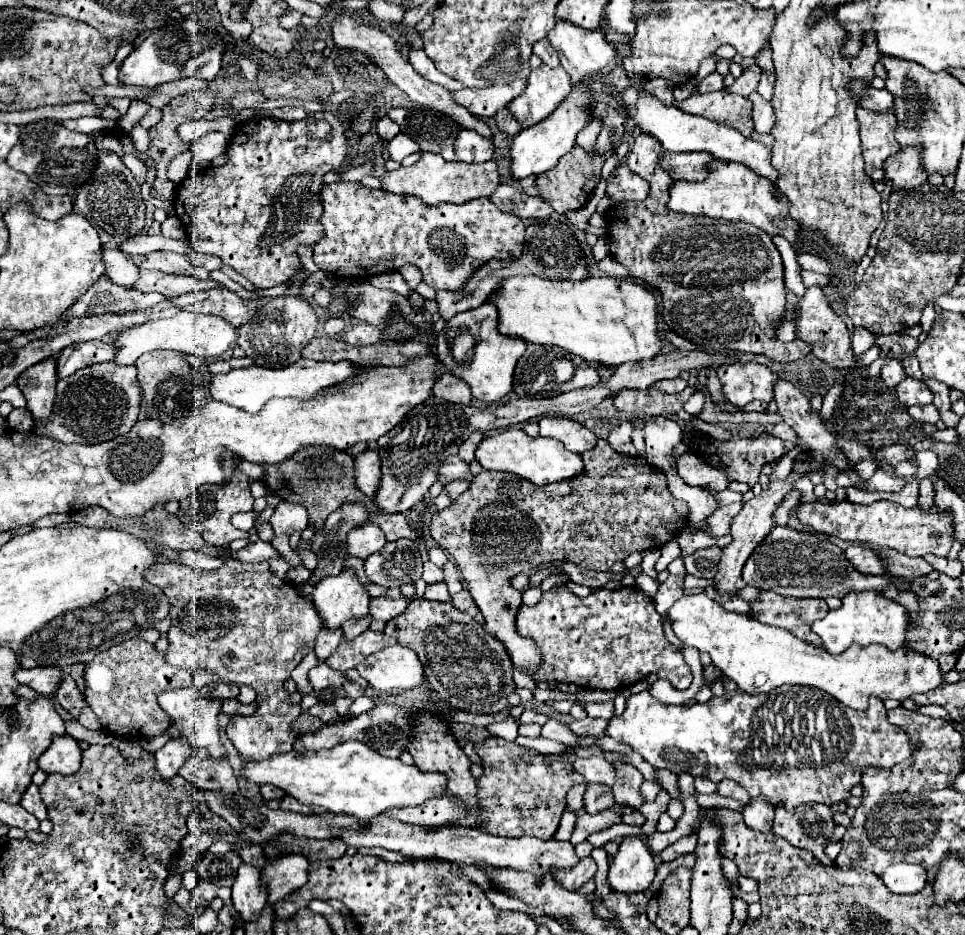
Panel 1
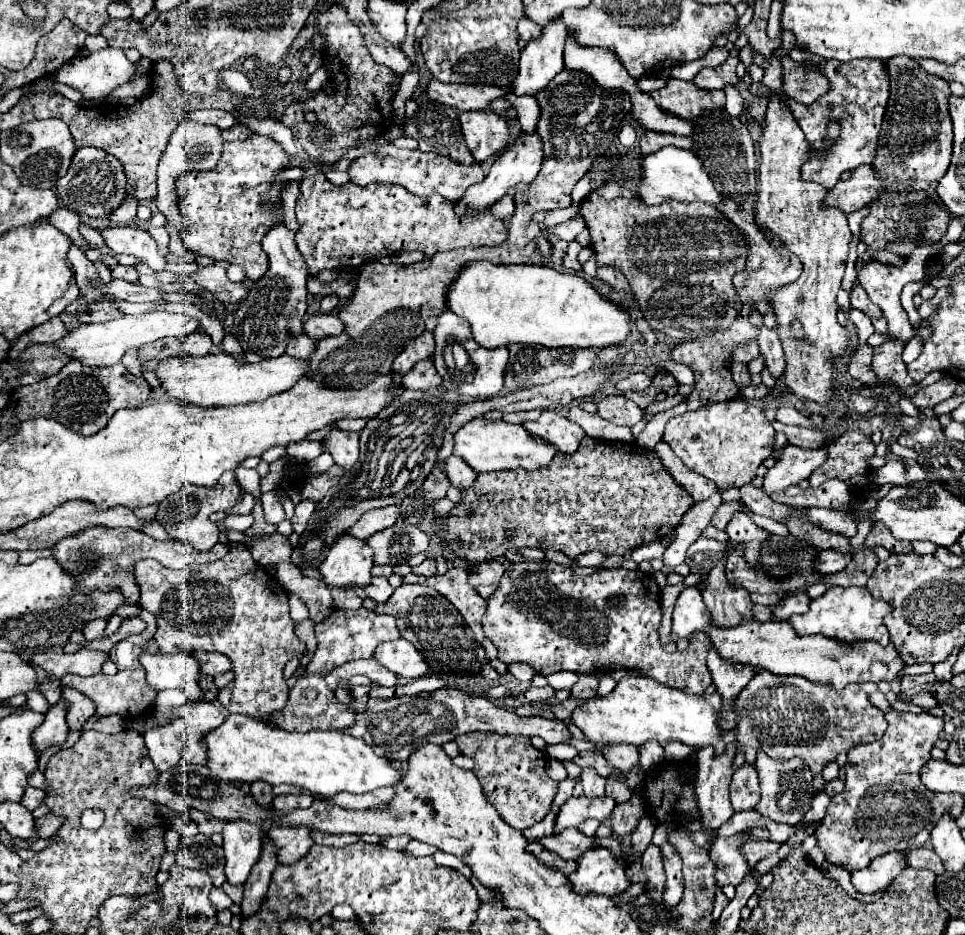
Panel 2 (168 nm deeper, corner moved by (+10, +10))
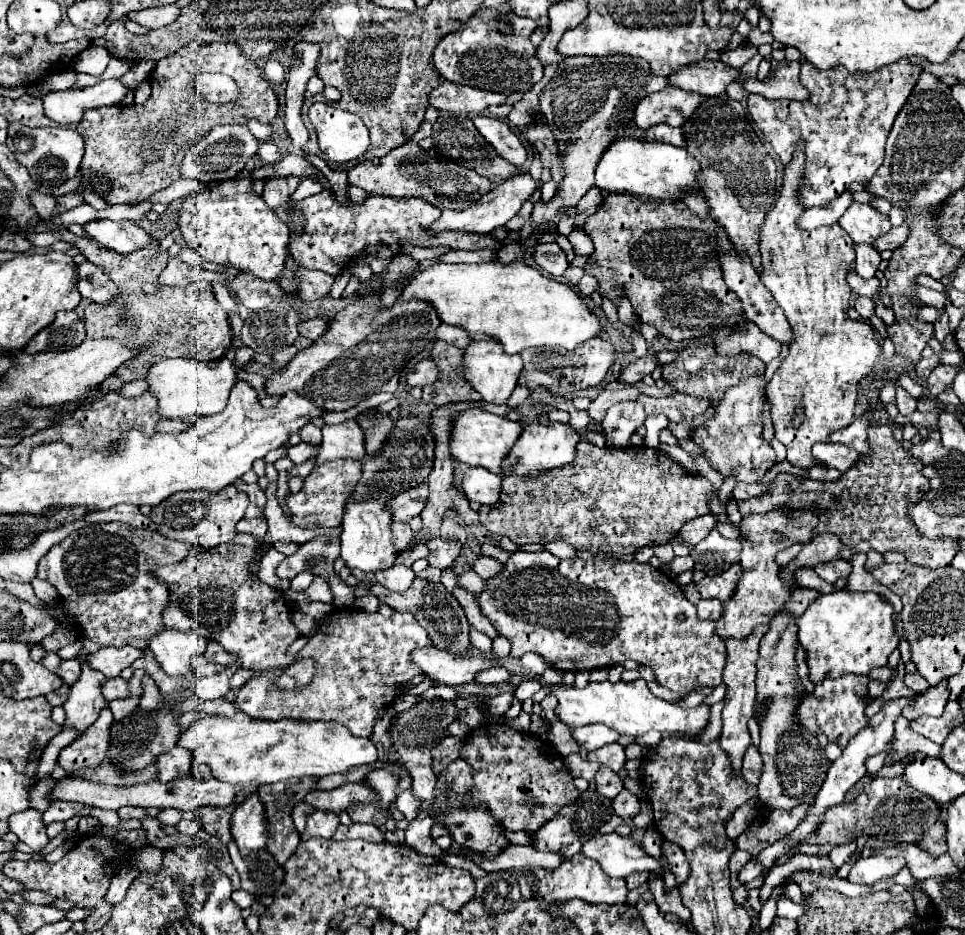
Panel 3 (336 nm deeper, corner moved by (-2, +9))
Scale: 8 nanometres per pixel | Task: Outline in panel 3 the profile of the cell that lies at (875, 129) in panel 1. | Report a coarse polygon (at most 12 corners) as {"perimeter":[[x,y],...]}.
{"perimeter":[[804,61],[806,101],[748,95],[748,113],[790,165],[798,199],[824,205],[884,161],[922,69],[874,73]]}

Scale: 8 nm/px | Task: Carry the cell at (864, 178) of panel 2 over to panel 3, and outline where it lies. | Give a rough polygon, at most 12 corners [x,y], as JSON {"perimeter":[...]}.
{"perimeter":[[852,193],[834,203],[810,207],[798,227],[810,231],[834,225],[852,203]]}

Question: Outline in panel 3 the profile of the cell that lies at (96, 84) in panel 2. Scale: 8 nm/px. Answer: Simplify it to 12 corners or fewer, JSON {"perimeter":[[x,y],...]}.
{"perimeter":[[120,79],[54,91],[44,115],[58,125],[82,121],[86,109],[118,105]]}

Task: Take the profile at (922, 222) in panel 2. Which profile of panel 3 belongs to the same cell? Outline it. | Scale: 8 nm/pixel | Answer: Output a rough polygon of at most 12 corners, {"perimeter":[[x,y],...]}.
{"perimeter":[[852,203],[838,225],[856,243],[890,231],[888,215]]}

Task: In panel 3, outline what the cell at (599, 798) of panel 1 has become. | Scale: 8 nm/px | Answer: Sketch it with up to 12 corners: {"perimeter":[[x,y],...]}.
{"perimeter":[[608,767],[598,769],[596,791],[614,799],[622,779]]}

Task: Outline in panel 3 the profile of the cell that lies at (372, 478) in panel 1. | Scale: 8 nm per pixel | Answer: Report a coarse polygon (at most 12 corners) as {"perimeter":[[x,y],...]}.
{"perimeter":[[354,419],[322,425],[316,465],[364,457],[364,433]]}

